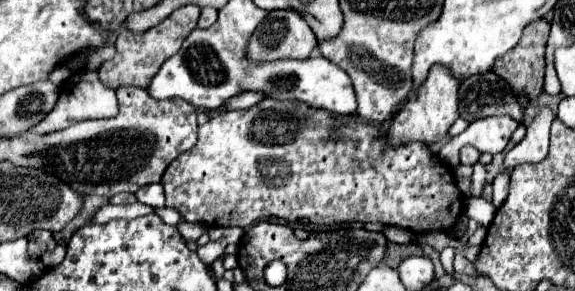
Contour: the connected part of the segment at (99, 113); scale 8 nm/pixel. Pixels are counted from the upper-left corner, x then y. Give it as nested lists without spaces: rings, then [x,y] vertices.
[[[84,71],[78,73],[76,77],[68,79],[62,87],[60,87],[60,97],[54,105],[54,109],[38,123],[34,125],[30,131],[38,133],[38,135],[46,135],[46,133],[54,133],[60,129],[70,127],[72,123],[78,121],[86,121],[86,119],[108,119],[108,117],[116,117],[118,115],[118,101],[116,101],[116,91],[106,87],[100,79],[96,71]]]

